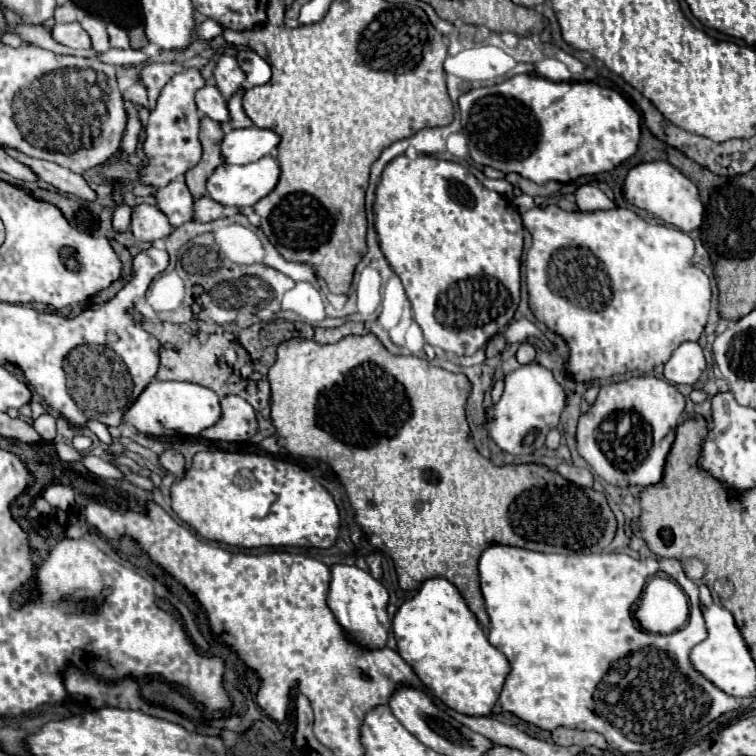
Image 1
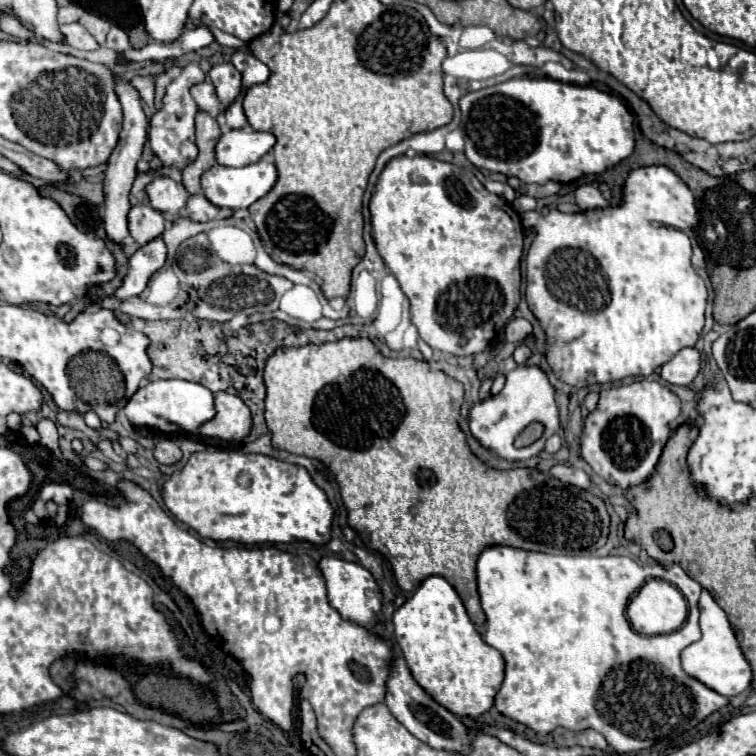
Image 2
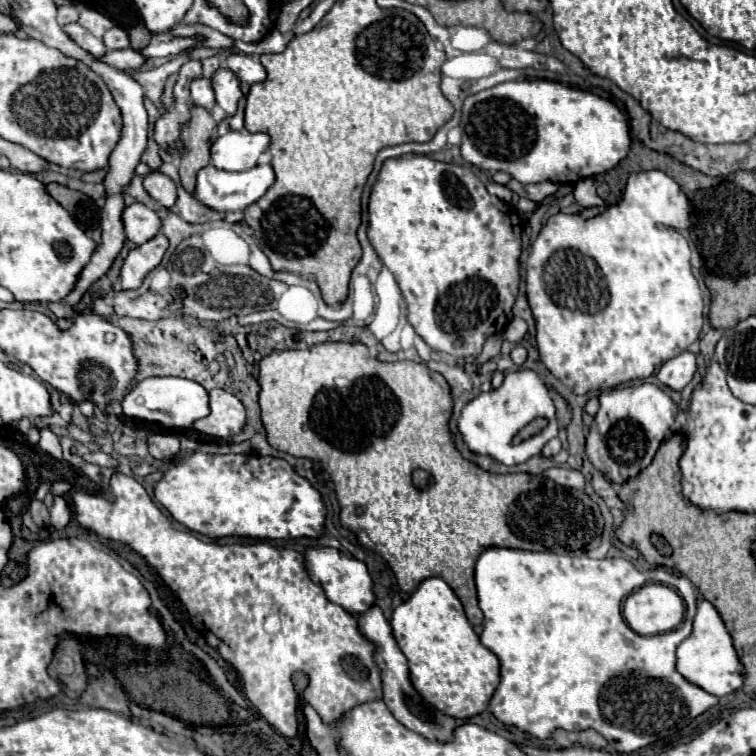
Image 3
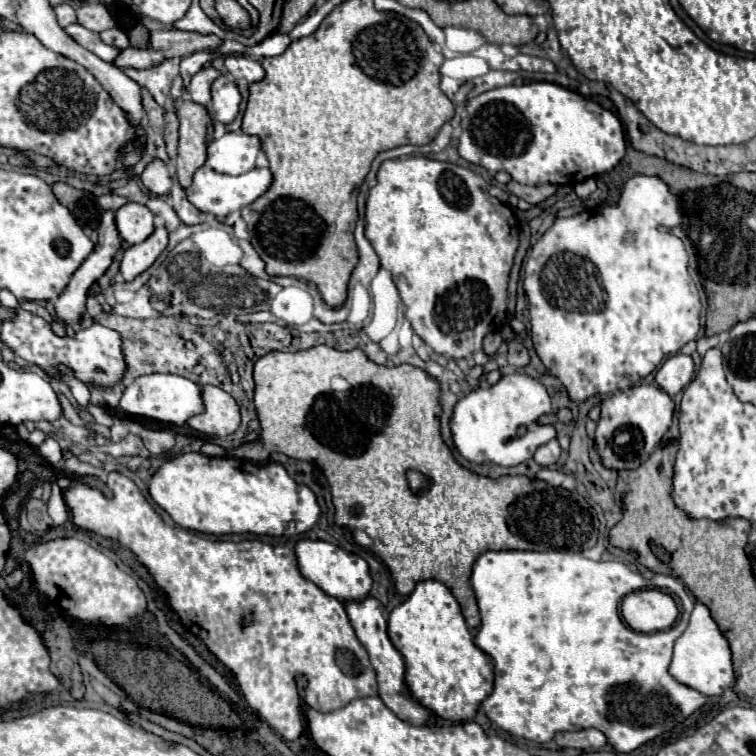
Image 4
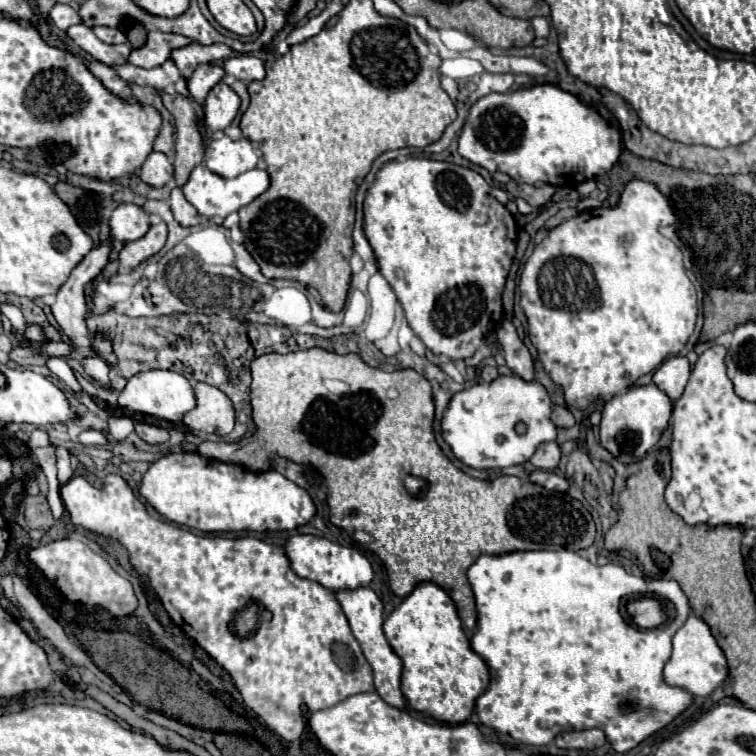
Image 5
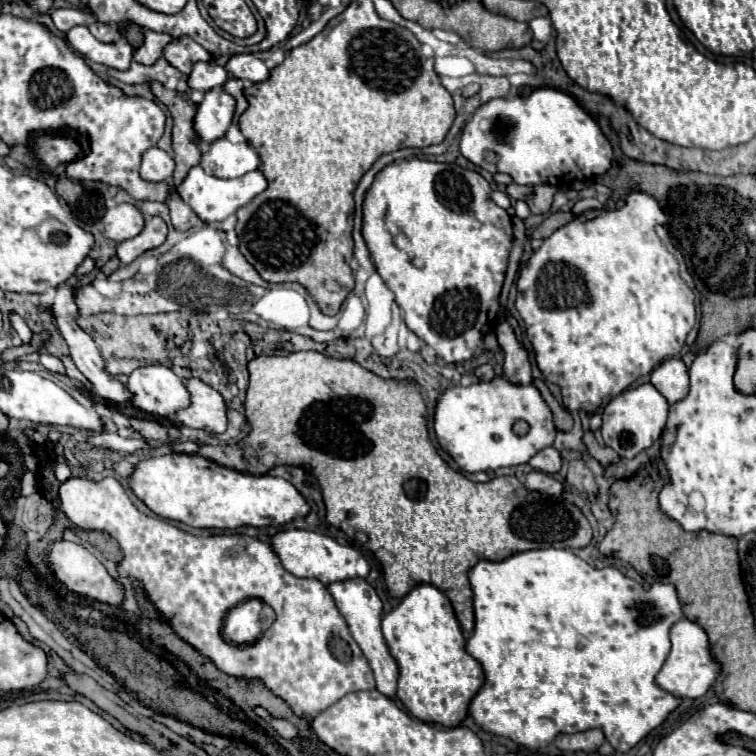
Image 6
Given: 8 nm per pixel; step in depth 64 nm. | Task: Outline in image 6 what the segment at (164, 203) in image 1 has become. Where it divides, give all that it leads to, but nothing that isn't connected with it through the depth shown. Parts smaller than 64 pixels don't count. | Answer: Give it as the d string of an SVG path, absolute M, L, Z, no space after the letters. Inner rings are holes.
M154 146L142 156L142 166L140 166L142 180L166 182L168 178L172 178L172 172L174 172L174 160L164 150Z

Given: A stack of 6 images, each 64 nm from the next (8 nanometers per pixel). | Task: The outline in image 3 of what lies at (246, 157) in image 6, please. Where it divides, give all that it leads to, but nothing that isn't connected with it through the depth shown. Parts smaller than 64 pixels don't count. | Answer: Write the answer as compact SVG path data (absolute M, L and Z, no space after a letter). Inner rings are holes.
M228 132L212 144L212 166L220 170L248 170L256 166L258 156L270 146L270 136L264 132Z

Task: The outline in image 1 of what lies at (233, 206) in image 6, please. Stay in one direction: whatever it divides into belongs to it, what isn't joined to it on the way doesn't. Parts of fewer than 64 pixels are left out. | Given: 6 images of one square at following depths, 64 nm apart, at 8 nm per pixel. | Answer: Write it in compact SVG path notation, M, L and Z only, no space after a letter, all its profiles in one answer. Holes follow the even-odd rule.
M264 156L256 162L250 162L246 166L232 166L232 164L224 164L218 166L214 170L214 174L208 178L208 194L224 204L224 206L238 206L238 208L246 208L246 206L254 206L258 200L262 200L264 196L268 196L272 192L272 188L278 184L280 178L280 166L272 156Z

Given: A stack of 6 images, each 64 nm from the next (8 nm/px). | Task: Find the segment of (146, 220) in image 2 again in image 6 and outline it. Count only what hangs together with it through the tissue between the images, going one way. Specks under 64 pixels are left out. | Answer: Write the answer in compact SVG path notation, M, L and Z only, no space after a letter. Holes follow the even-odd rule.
M120 204L116 208L106 210L102 220L104 220L104 236L114 242L138 236L146 224L142 212L132 204Z

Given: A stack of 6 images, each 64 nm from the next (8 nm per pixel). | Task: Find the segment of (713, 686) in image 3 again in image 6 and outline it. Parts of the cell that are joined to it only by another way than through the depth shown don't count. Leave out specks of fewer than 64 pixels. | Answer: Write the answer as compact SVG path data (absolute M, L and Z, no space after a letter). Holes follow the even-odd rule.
M684 618L672 626L670 640L672 640L672 650L670 650L662 670L656 676L658 686L676 694L676 696L682 696L682 698L704 696L722 672L722 664L712 656L710 640L708 640L704 628L700 628L700 624Z

